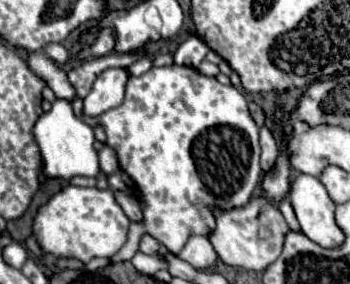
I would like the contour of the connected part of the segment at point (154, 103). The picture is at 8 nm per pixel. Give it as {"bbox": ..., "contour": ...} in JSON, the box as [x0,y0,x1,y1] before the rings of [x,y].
{"bbox":[73,64,263,262],"contour":[[[171,64],[151,68],[137,78],[129,78],[125,86],[125,100],[117,108],[103,112],[99,118],[85,116],[82,101],[79,96],[73,100],[75,115],[92,128],[98,124],[105,126],[107,146],[117,152],[119,166],[135,182],[135,194],[143,204],[143,220],[131,222],[129,240],[111,258],[111,262],[131,260],[141,236],[145,234],[153,236],[169,252],[177,254],[189,236],[211,236],[215,228],[215,212],[241,208],[251,200],[263,172],[259,166],[259,128],[249,114],[245,96],[237,88],[223,86],[217,78],[203,76],[195,68]]]}

